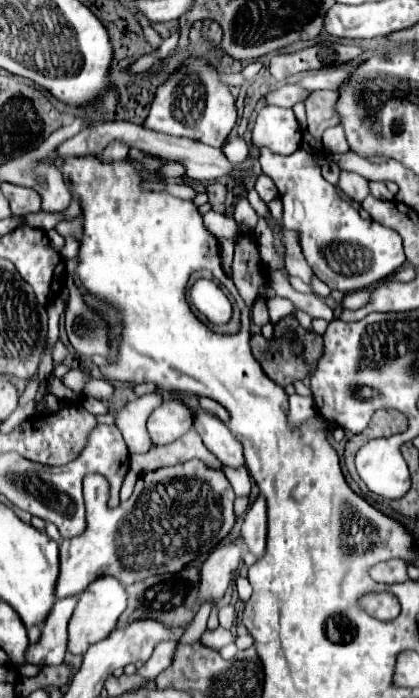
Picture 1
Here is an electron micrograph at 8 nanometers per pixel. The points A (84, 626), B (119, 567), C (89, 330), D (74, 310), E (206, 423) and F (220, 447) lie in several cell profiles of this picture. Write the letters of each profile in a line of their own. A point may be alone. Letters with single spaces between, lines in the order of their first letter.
A
B
C D
E F

